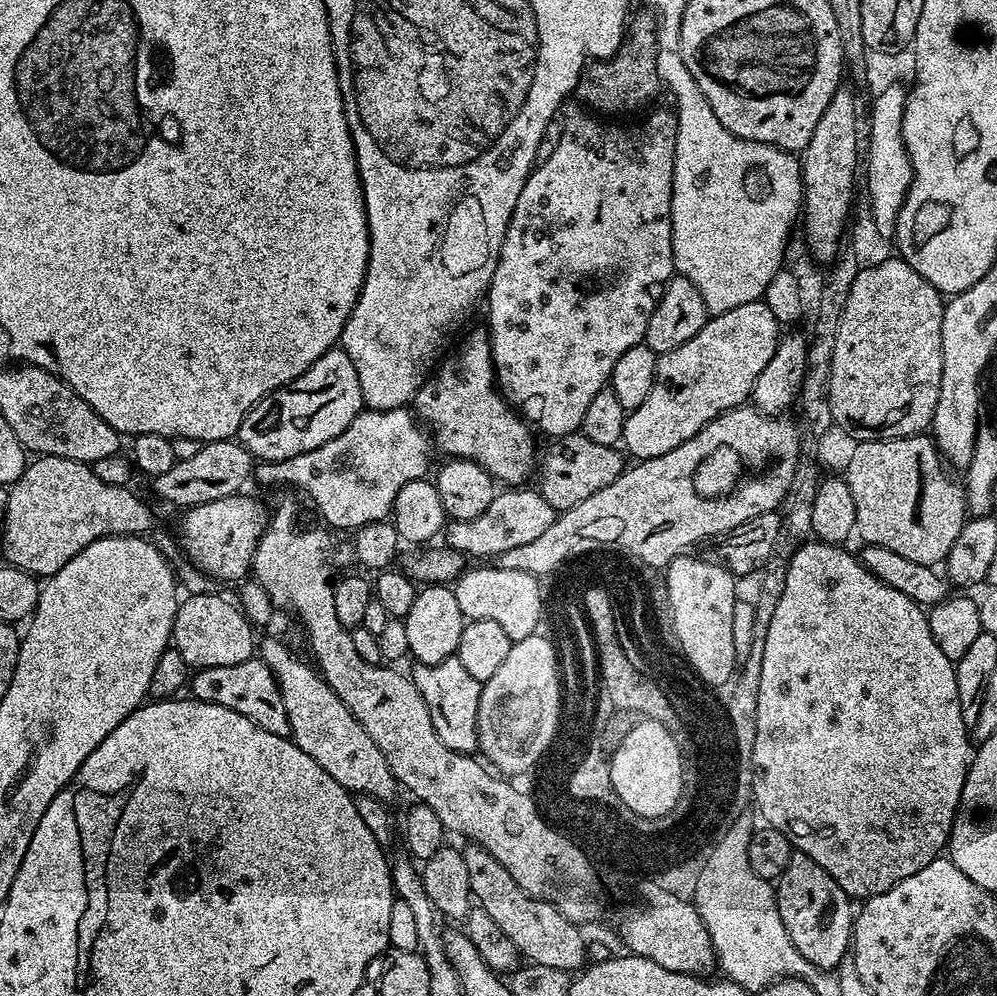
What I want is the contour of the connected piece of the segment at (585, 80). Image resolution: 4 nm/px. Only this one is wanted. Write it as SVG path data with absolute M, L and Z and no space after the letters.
M642 12L631 17L625 29L624 40L614 55L604 60L589 61L585 65L574 94L597 113L620 114L648 103L660 91L660 87L657 74L656 20L651 13Z

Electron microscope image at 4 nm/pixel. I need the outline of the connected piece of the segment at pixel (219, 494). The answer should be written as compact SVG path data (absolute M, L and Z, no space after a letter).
M210 440L201 443L198 454L176 461L166 474L151 477L152 488L164 500L180 504L181 509L193 508L206 502L218 502L218 498L235 496L247 480L254 476L254 461L244 445L231 440Z

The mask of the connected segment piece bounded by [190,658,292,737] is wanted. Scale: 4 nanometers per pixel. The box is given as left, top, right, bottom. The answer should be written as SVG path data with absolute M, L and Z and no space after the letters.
M259 658L238 662L238 666L214 666L199 669L191 677L190 692L197 700L207 704L226 706L226 710L234 710L250 718L250 722L262 726L262 730L270 730L270 734L287 737L292 735L290 718L286 718L286 694L278 686L272 669Z

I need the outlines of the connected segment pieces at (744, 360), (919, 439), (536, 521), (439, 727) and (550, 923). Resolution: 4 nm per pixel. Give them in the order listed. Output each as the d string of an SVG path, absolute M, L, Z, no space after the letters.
M755 300L746 302L746 306L734 306L734 310L726 310L720 316L712 316L704 323L702 330L690 338L690 342L682 342L674 350L663 353L656 362L656 377L646 402L624 417L623 446L628 447L627 455L637 461L658 458L658 454L666 454L682 442L694 438L702 426L709 424L715 416L721 416L732 408L741 407L751 397L754 382L758 382L758 374L766 370L766 362L774 358L774 350L782 335L782 325L770 314L768 305Z
M921 434L897 440L861 440L855 447L846 473L850 494L854 494L855 535L861 536L865 545L886 546L886 550L894 550L894 554L902 554L910 562L943 565L970 513L965 489L944 473L946 464L935 440Z
M516 486L511 490L497 491L494 502L478 514L473 520L449 519L446 524L447 547L453 548L465 558L471 556L495 557L514 546L526 546L533 538L538 538L556 521L558 513L539 494L539 491L528 489L528 486Z
M458 659L443 660L437 664L416 664L410 672L412 685L420 691L426 702L426 710L430 710L430 718L434 722L434 730L450 750L472 754L477 751L476 719L478 718L478 702L480 701L481 681L473 678L466 671L466 666Z
M470 844L463 849L463 853L477 905L486 910L499 929L514 942L519 955L525 955L533 964L567 972L576 972L585 967L588 960L588 942L585 942L579 925L566 918L547 900L536 900L526 894L511 877L506 866L498 862L486 849Z

